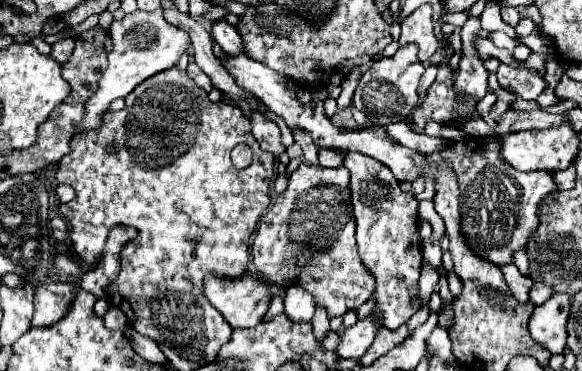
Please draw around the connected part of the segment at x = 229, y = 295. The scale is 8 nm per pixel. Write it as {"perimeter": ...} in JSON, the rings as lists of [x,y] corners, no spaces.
{"perimeter":[[[210,274],[204,278],[204,296],[208,298],[208,302],[226,318],[226,322],[232,328],[252,328],[254,324],[258,324],[262,320],[262,316],[268,310],[270,304],[270,290],[266,284],[262,284],[260,280],[256,280],[254,276],[246,274],[240,278],[228,278],[228,276],[218,276],[218,274]]]}

